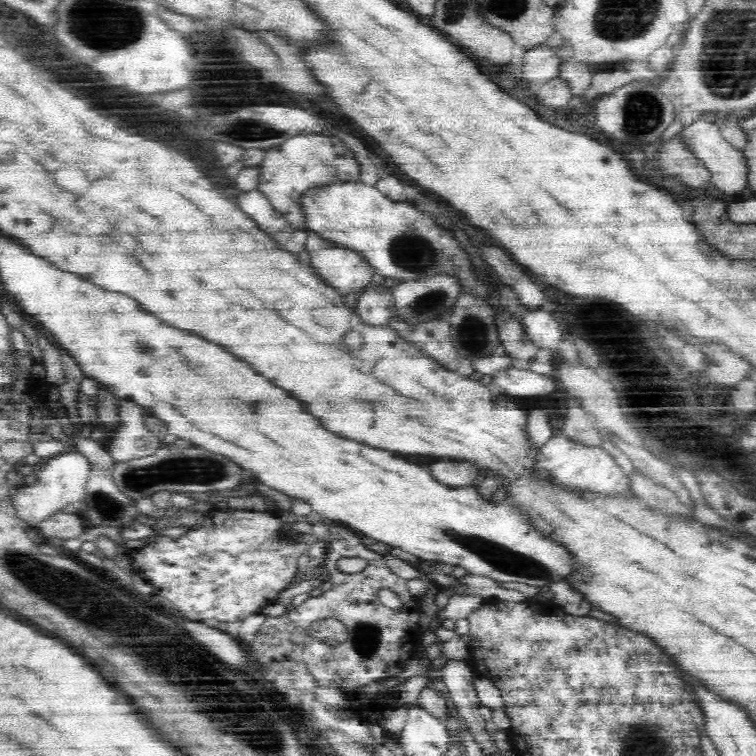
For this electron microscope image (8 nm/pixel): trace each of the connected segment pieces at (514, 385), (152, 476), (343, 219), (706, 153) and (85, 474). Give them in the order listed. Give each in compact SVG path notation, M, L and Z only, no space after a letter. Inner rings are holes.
M527 365L506 367L494 373L492 378L492 382L500 385L500 389L496 392L512 394L518 398L546 396L546 394L550 396L556 391L556 381L554 373L540 374L529 369Z
M176 438L170 444L162 444L151 455L115 461L109 477L116 486L121 487L123 495L134 502L141 498L151 498L154 494L164 491L171 493L229 491L230 488L242 484L244 470L244 467L220 452L202 448L184 438Z
M336 179L305 188L298 195L297 203L305 228L318 233L321 238L360 251L369 259L374 270L386 278L406 280L427 277L434 273L452 273L462 278L462 290L464 291L474 291L474 293L485 295L488 290L486 283L476 279L470 259L456 243L454 237L450 236L446 229L438 226L429 214L412 208L407 202L400 203L390 200L375 186L365 184L360 179Z
M698 120L682 131L682 141L690 145L696 155L704 160L706 167L710 170L710 185L714 185L724 194L738 195L747 184L746 160L742 151L729 142L721 134L721 124L717 122L708 122L708 120Z
M76 450L56 455L41 468L40 475L28 485L17 490L11 501L17 517L25 524L38 526L51 514L62 511L67 504L80 505L85 496L89 475L92 473L90 461Z

